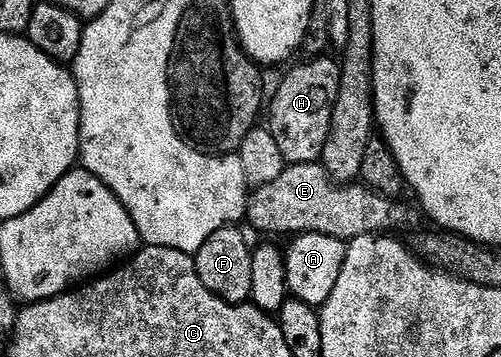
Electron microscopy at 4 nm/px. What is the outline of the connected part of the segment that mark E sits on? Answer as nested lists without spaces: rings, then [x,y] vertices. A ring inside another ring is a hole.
[[[321,163],[291,164],[280,174],[280,178],[276,178],[276,182],[268,182],[268,186],[260,186],[250,192],[250,203],[246,206],[245,219],[250,220],[251,226],[256,231],[271,232],[274,236],[293,238],[311,232],[349,242],[361,236],[390,234],[395,231],[393,228],[404,227],[410,220],[410,212],[401,204],[402,202],[393,196],[382,196],[361,182],[345,186],[337,184],[326,173]]]

